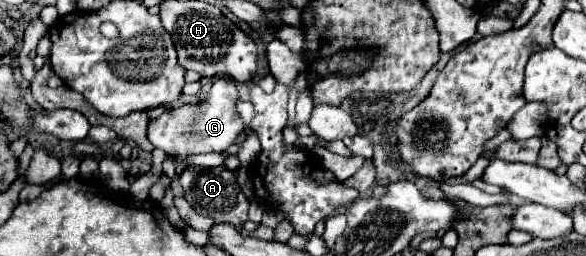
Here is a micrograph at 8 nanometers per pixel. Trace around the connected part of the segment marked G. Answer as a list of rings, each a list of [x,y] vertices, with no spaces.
[[[219,78],[209,96],[199,104],[185,104],[181,108],[173,108],[163,112],[159,118],[149,120],[147,138],[155,148],[165,150],[167,156],[193,156],[193,154],[209,154],[209,152],[225,152],[235,140],[243,134],[245,124],[237,112],[239,92],[235,82],[229,78]]]

